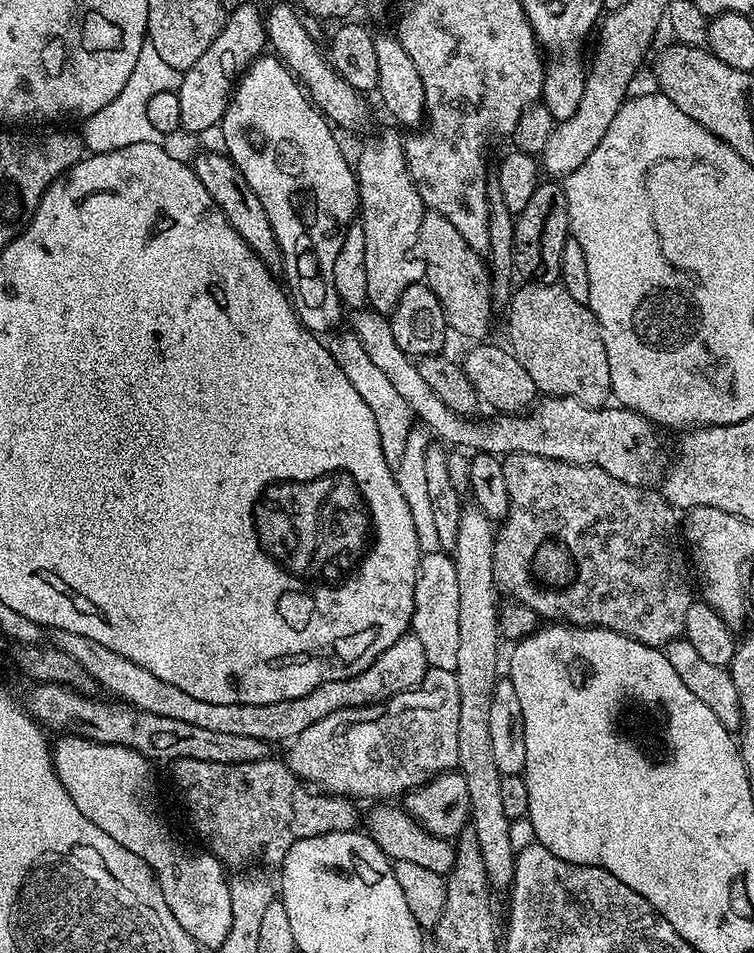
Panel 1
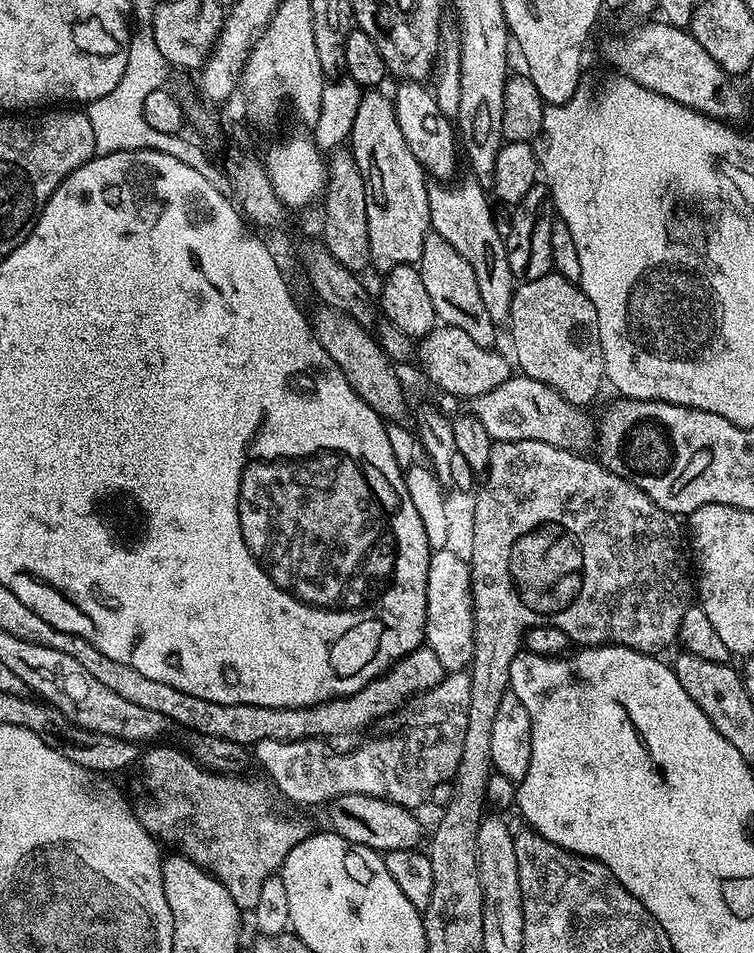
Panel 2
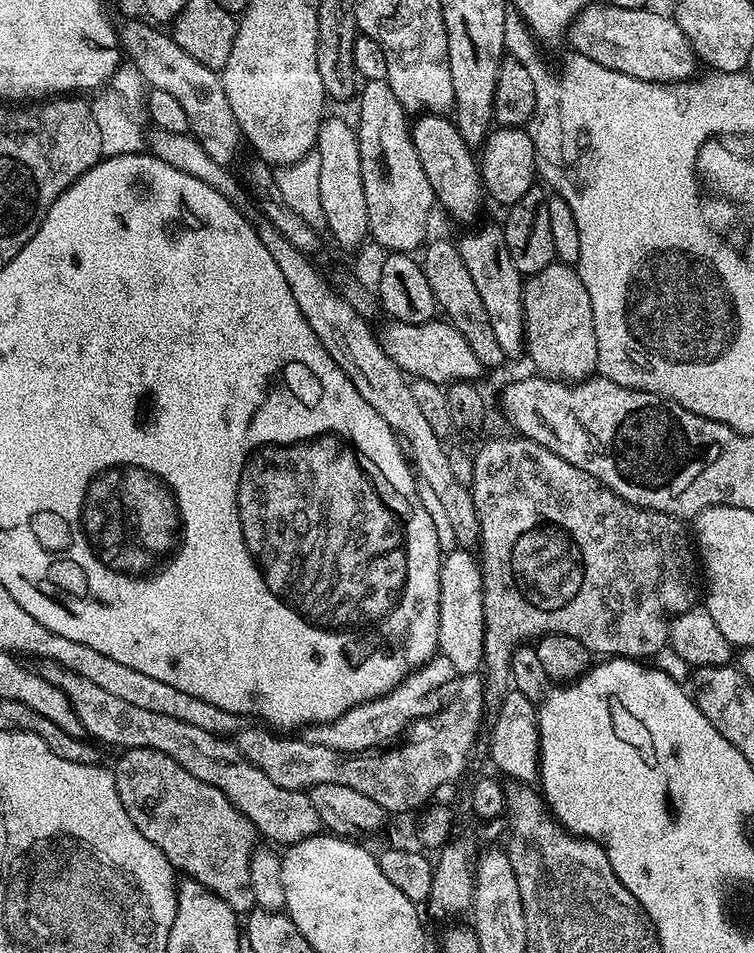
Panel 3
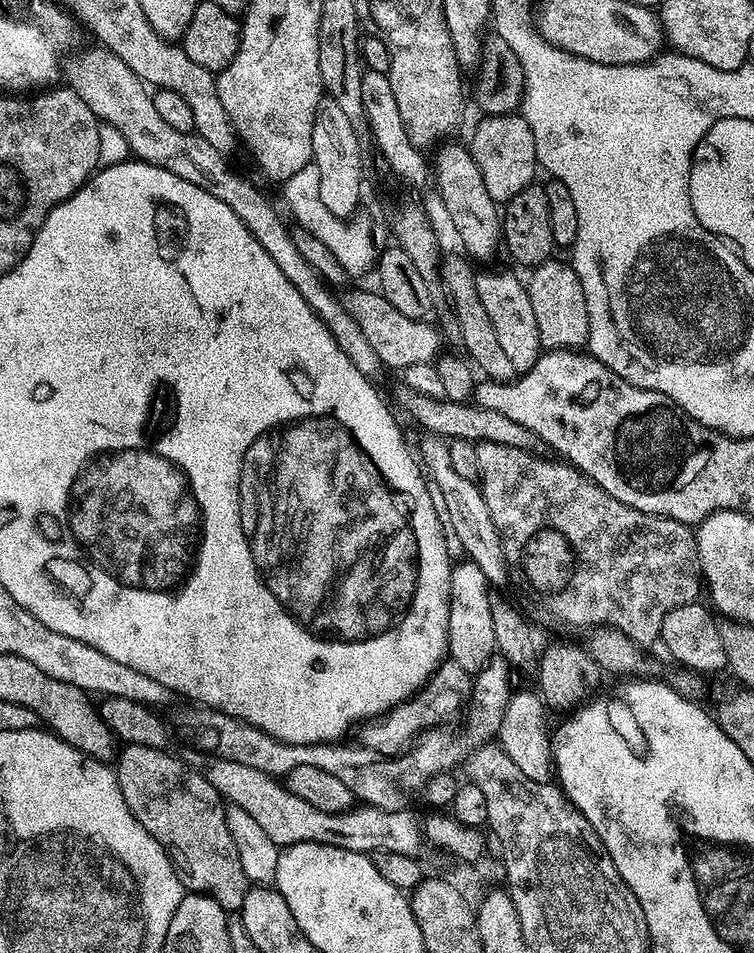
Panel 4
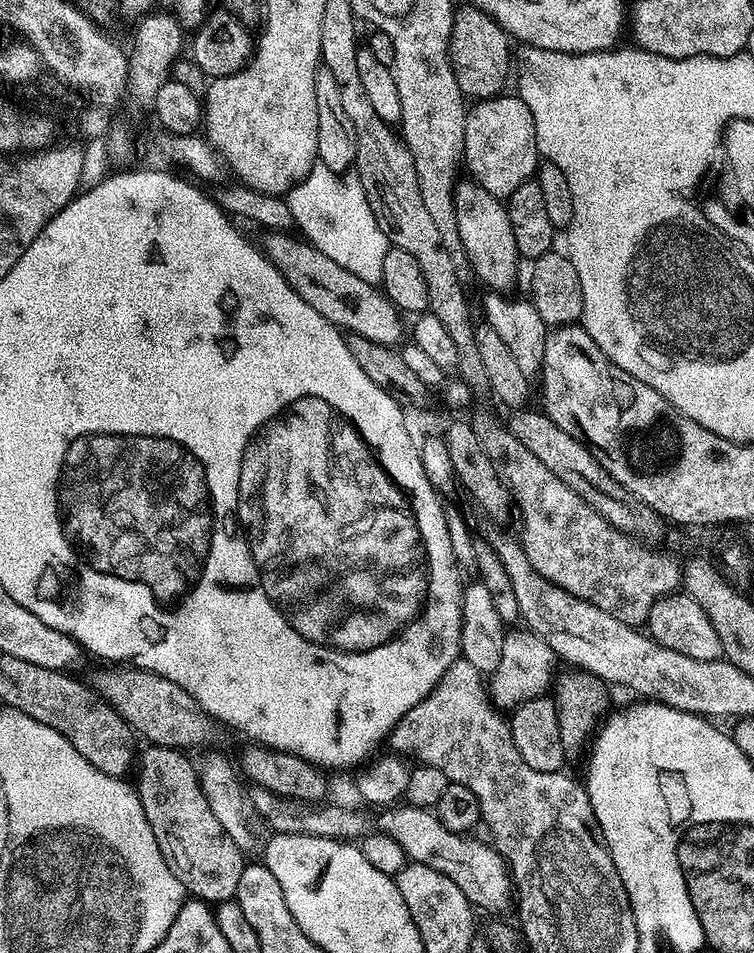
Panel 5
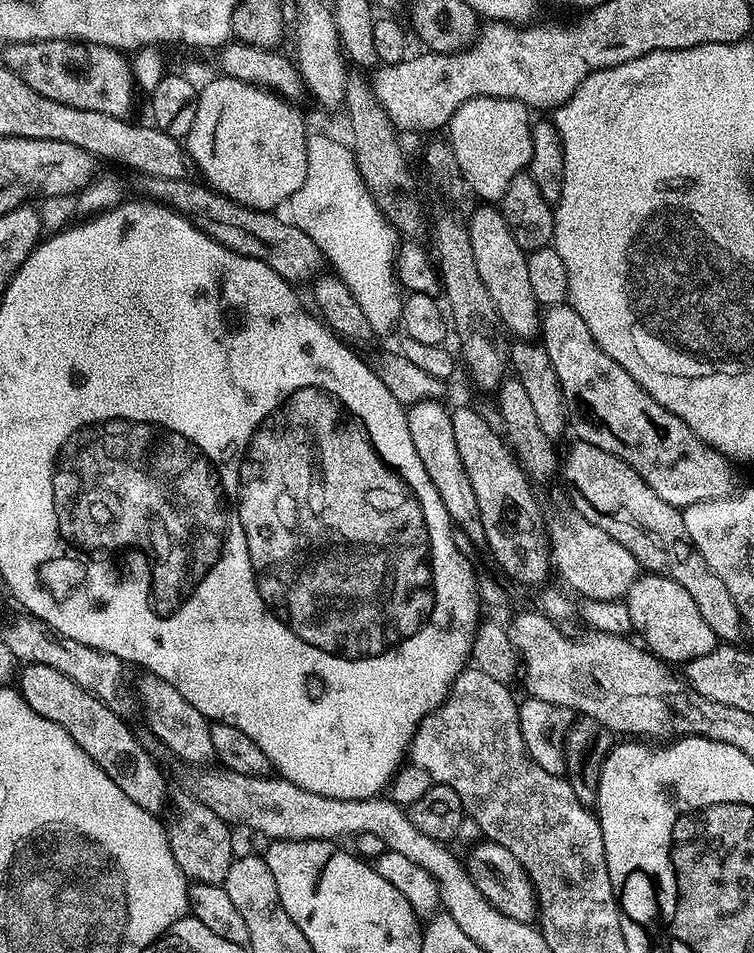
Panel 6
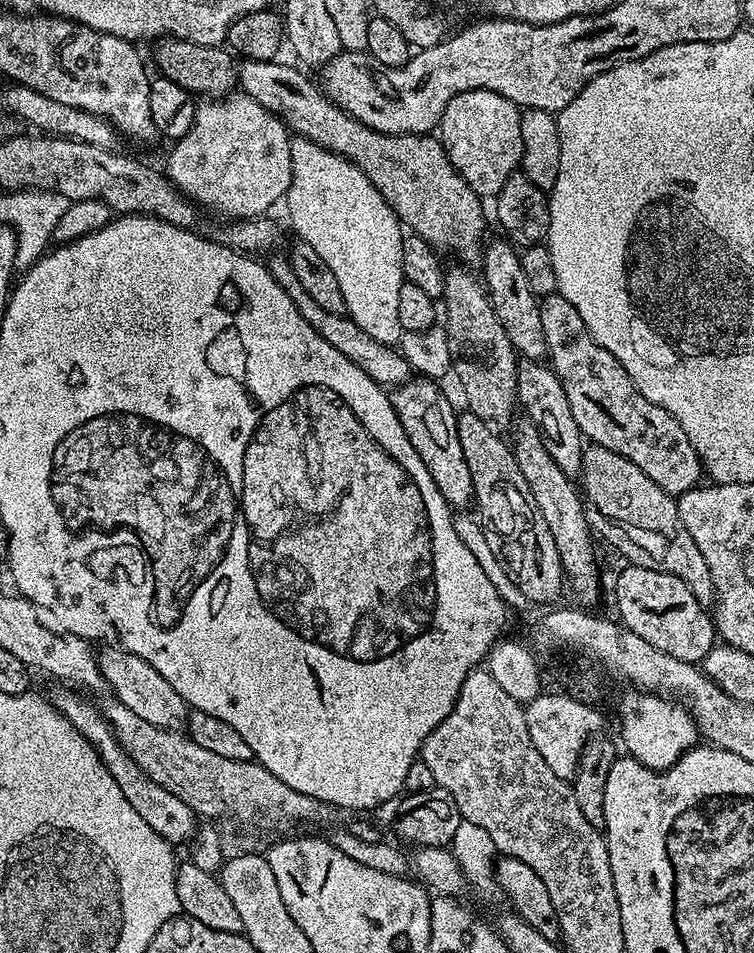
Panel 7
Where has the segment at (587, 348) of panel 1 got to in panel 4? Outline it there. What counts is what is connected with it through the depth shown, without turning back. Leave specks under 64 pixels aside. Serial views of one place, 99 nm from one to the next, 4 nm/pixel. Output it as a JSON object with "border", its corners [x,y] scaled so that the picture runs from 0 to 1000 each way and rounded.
{"border":[[[728,271],[720,277],[704,282],[699,291],[698,301],[703,308],[703,321],[708,324],[708,334],[714,338],[716,360],[723,366],[752,365],[769,363],[780,356],[780,331],[777,329],[777,308],[772,308],[772,296],[767,296],[767,288],[760,283],[757,276],[748,277],[739,271]]]}

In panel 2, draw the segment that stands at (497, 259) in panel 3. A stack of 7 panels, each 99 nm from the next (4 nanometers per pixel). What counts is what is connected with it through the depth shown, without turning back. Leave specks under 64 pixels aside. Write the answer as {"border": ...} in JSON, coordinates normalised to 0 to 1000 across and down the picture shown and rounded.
{"border":[[[619,187],[611,193],[606,191],[573,191],[568,194],[568,215],[570,225],[568,233],[572,242],[580,248],[592,250],[618,275],[623,275],[623,280],[629,283],[629,292],[634,292],[634,304],[639,307],[639,317],[645,320],[645,326],[650,328],[650,334],[663,342],[678,333],[679,329],[679,307],[682,305],[682,291],[676,283],[674,274],[674,257],[666,247],[666,239],[658,236],[658,231],[653,228],[653,218],[647,215],[649,203],[634,193],[631,188]]]}

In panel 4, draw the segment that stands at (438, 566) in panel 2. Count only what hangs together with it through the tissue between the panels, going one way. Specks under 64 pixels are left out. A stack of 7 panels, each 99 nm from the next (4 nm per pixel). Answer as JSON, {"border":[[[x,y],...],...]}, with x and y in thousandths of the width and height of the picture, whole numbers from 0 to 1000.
{"border":[[[627,588],[606,591],[597,607],[597,653],[594,654],[594,688],[613,703],[630,707],[642,702],[650,690],[659,687],[654,645],[650,644],[650,614],[645,602],[634,598]]]}

